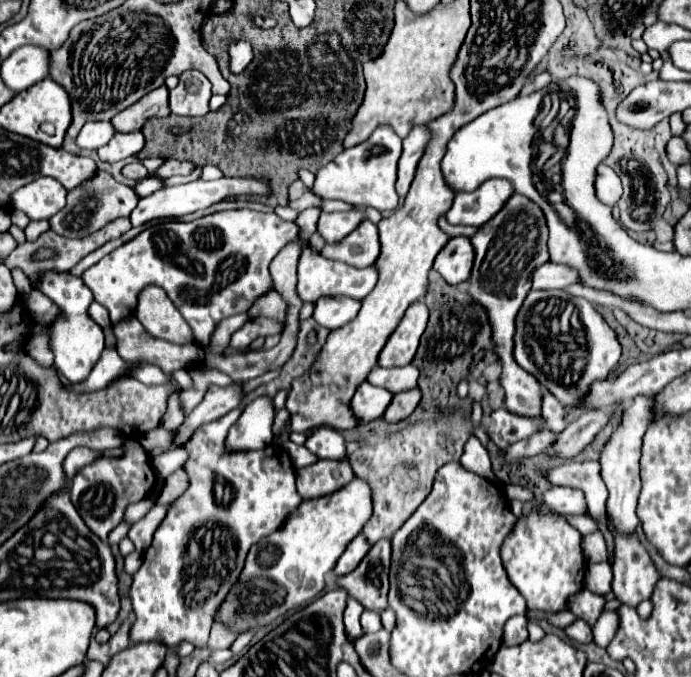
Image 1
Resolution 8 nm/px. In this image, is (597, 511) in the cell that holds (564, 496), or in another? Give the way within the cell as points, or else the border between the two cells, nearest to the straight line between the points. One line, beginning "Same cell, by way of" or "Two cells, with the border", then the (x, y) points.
Two cells, with the border (551, 486), (573, 487), (574, 489), (579, 489), (580, 491), (583, 491), (587, 503), (588, 513)

